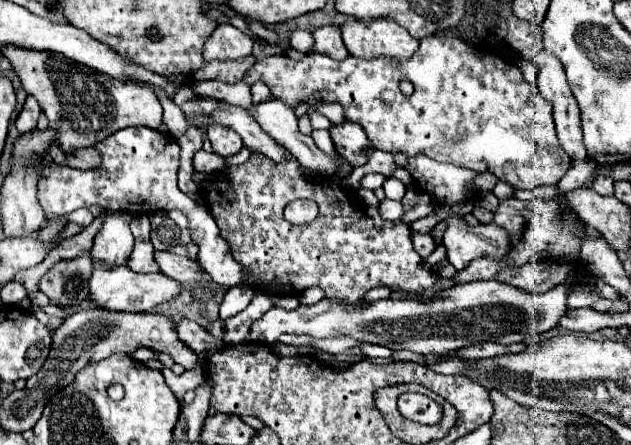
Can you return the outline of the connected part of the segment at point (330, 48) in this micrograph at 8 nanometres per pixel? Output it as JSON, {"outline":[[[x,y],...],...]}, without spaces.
{"outline":[[[335,25],[315,29],[315,31],[313,31],[313,39],[315,39],[313,51],[321,53],[321,55],[327,55],[327,57],[331,57],[331,59],[345,59],[345,57],[349,55],[347,47],[343,45],[341,31],[339,31],[339,27],[335,27]]]}

